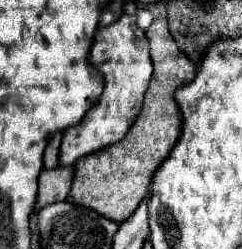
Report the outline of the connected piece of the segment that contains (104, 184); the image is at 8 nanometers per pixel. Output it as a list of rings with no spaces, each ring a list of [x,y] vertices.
[[[156,18],[146,30],[146,38],[150,42],[150,52],[154,58],[154,74],[142,112],[122,142],[96,154],[88,154],[76,162],[76,174],[68,196],[72,204],[96,210],[114,222],[126,220],[148,196],[156,168],[162,164],[162,160],[166,160],[168,152],[174,148],[182,132],[182,112],[174,100],[174,92],[196,76],[196,66],[176,46],[166,18]]]

